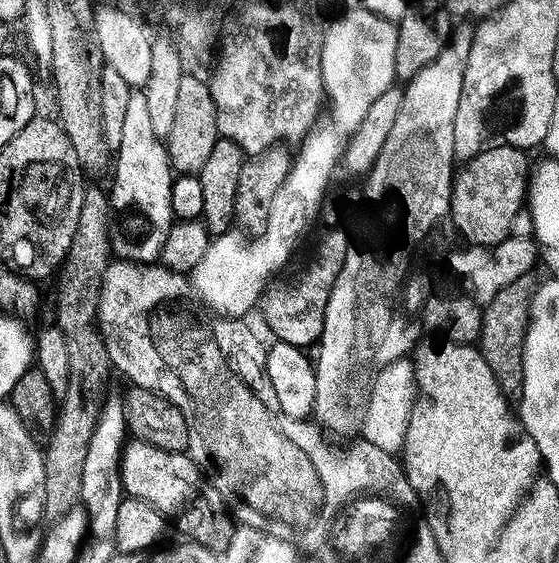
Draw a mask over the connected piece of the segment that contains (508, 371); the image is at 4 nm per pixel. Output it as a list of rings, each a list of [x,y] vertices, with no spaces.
[[[518,279],[517,281],[509,281],[509,285],[505,285],[505,289],[501,289],[501,293],[497,293],[497,297],[486,300],[479,308],[479,316],[477,317],[477,325],[475,326],[475,334],[473,342],[477,353],[481,357],[481,361],[485,361],[485,367],[494,385],[498,388],[504,400],[515,401],[519,398],[519,381],[516,371],[516,347],[519,344],[519,331],[522,325],[522,313],[526,309],[526,302],[530,299],[532,284],[527,279]]]

